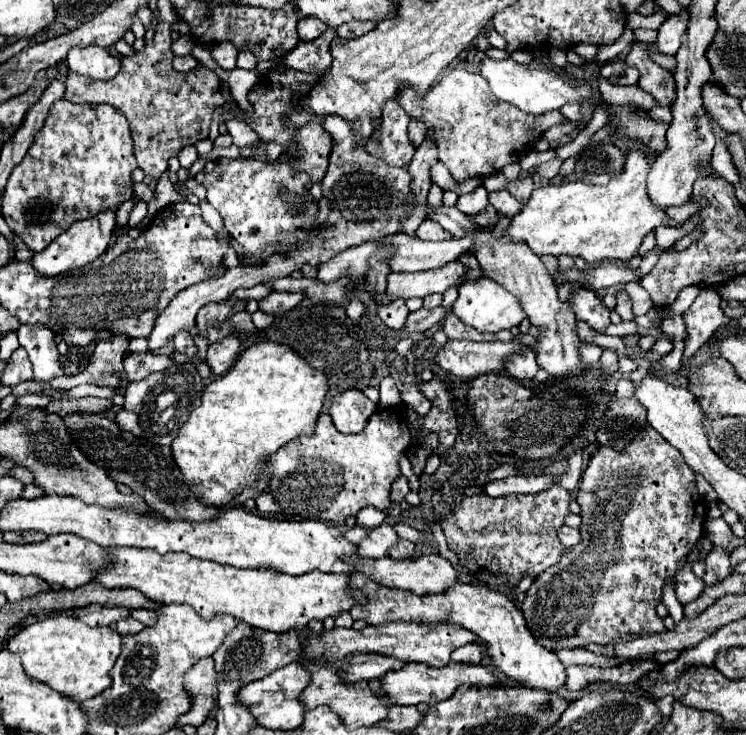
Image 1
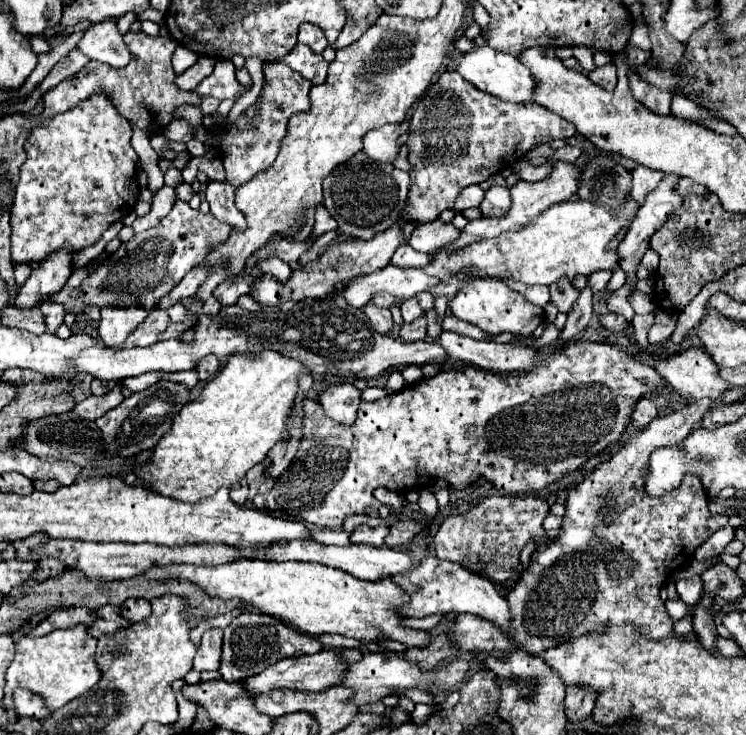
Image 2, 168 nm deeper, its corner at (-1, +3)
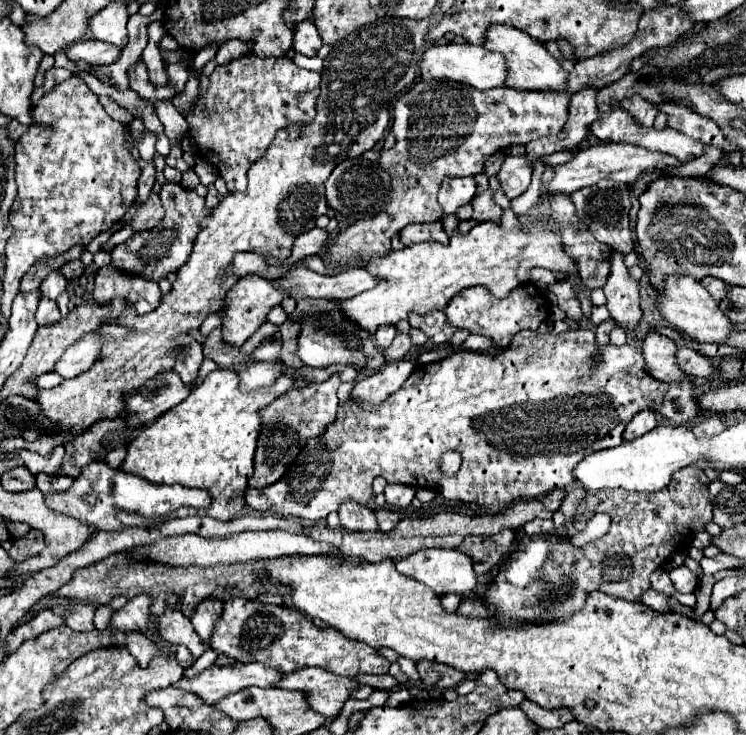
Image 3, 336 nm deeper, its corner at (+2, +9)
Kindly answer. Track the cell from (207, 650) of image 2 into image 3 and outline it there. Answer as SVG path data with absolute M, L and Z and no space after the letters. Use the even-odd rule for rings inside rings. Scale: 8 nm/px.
M209 598L209 600L203 600L199 604L199 608L195 610L195 614L191 618L195 632L201 636L201 640L207 646L211 644L211 634L215 630L215 624L221 618L221 610L223 610L223 602L215 600L215 598Z

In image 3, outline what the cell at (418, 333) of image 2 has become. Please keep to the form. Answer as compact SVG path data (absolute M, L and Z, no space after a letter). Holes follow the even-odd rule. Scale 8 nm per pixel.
M397 332L393 344L389 348L383 350L383 354L387 356L387 360L401 360L409 350L411 350L411 336L409 334L403 334L403 332Z

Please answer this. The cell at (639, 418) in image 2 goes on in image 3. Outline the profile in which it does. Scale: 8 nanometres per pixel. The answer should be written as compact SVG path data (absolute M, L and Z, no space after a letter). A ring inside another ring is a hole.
M641 410L625 428L623 432L623 440L635 440L643 434L647 434L649 430L653 430L657 426L657 418L653 410Z

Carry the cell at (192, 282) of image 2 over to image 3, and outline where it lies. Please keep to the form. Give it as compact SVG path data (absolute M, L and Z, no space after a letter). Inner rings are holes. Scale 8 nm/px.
M103 266L95 274L93 298L101 306L113 302L115 298L123 298L127 306L135 306L137 314L147 314L159 306L161 292L155 282L127 276L113 266Z

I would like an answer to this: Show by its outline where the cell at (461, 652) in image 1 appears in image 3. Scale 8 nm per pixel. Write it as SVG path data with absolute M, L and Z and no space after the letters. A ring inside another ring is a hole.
M421 660L421 662L417 664L417 670L419 670L419 674L421 674L423 684L427 684L427 686L437 686L437 688L455 688L455 686L465 678L463 672L455 670L453 666L439 664L439 662Z

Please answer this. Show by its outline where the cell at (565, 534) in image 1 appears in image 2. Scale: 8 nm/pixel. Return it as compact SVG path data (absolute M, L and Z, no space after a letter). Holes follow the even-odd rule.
M548 514L546 520L544 520L544 530L546 530L546 536L550 538L556 538L558 530L562 526L562 518L560 516L554 516L554 514Z

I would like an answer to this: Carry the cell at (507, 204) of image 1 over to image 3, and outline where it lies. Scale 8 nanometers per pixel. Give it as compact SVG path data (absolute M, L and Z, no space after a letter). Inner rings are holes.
M487 188L483 194L477 194L471 200L471 206L473 206L473 218L477 222L483 222L483 220L495 220L495 222L499 222L501 220L503 208L495 204L491 188Z

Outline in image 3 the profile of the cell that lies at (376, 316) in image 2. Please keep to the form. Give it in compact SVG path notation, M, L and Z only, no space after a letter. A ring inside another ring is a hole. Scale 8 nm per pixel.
M379 326L379 330L375 332L375 342L379 348L387 348L391 346L395 336L395 326Z

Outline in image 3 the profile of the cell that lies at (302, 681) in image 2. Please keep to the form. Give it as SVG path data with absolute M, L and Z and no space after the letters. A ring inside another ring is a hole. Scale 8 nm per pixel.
M231 664L231 666L211 666L203 674L195 678L181 678L175 686L187 692L197 694L207 704L217 704L227 694L235 694L249 686L277 686L283 672L279 668L271 668L265 664Z

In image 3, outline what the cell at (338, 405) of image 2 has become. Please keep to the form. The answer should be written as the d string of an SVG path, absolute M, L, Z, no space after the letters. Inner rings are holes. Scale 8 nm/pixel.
M333 374L325 382L315 382L305 388L291 388L289 392L281 394L271 406L263 410L263 426L261 436L257 442L255 452L255 472L249 478L251 488L265 488L275 484L291 464L291 456L297 454L297 450L313 436L319 436L325 432L325 426L335 422L339 400L337 391L341 384L339 374Z

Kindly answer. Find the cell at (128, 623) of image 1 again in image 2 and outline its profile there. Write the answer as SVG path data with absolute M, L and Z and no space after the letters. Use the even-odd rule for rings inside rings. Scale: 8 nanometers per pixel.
M102 606L102 608L96 608L94 610L94 624L88 626L88 634L98 638L100 634L106 634L106 632L116 632L118 628L128 628L132 622L122 618L120 614L120 608L118 606Z

